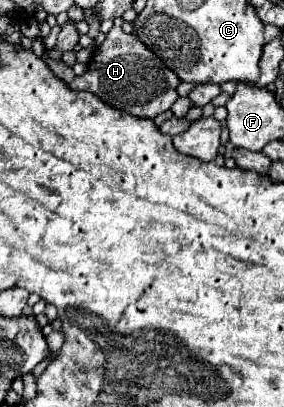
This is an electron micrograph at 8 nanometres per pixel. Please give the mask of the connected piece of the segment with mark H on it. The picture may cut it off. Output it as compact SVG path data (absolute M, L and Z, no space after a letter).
M122 17L114 19L114 27L106 33L104 43L94 49L88 71L82 77L76 77L70 87L74 91L90 91L110 107L126 111L134 117L154 119L170 109L178 99L176 85L180 79L138 37L124 33L122 23Z

